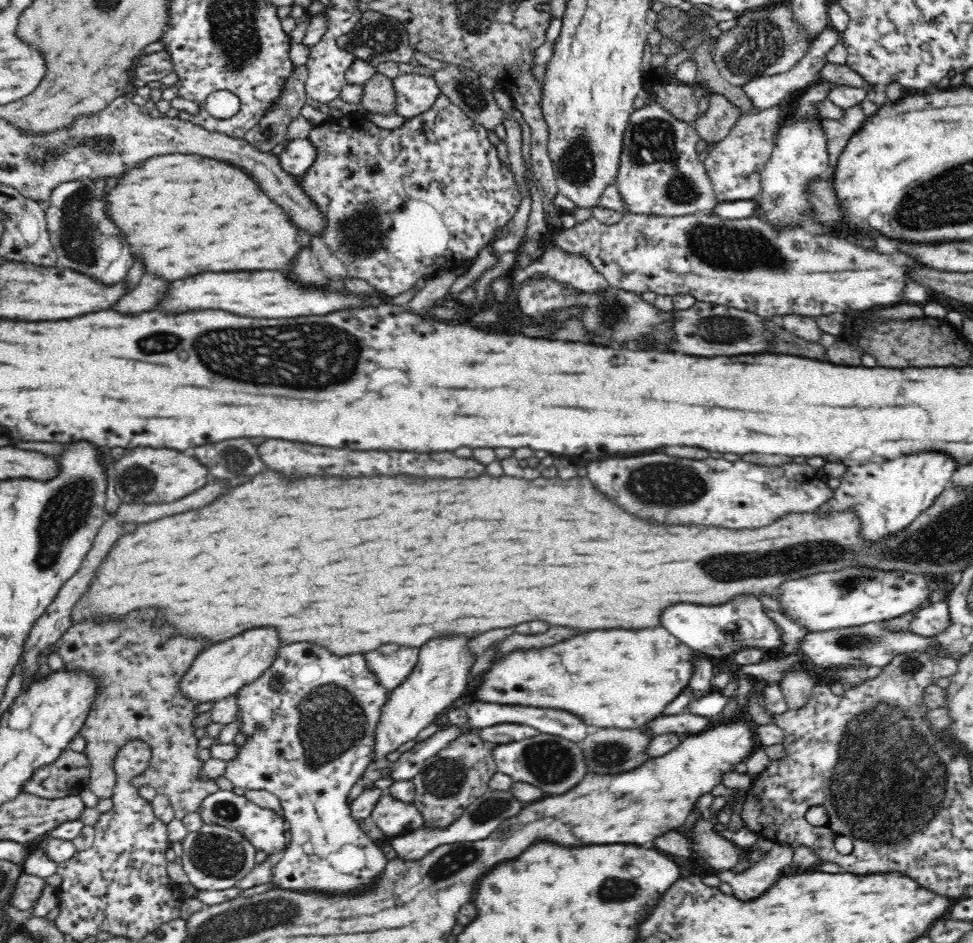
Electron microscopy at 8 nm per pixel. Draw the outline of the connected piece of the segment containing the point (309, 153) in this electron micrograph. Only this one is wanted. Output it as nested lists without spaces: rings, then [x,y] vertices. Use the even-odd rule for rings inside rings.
[[[308,139],[291,140],[279,154],[282,169],[291,176],[301,178],[314,164],[315,152]]]

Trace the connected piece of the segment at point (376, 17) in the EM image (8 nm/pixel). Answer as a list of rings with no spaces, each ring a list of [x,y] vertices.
[[[374,11],[363,12],[352,31],[338,38],[338,46],[345,52],[354,54],[356,59],[368,61],[374,67],[388,61],[394,61],[401,66],[404,63],[410,65],[415,59],[415,52],[409,46],[409,35],[404,25],[396,19]]]

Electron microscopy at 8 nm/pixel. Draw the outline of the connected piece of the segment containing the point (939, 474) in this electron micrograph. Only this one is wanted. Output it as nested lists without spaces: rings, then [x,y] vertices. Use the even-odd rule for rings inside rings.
[[[922,452],[914,456],[900,456],[884,464],[866,464],[848,468],[840,480],[834,496],[817,509],[819,517],[830,517],[834,512],[854,512],[860,520],[861,540],[867,544],[884,542],[906,532],[920,514],[928,512],[940,493],[950,484],[956,470],[954,460],[938,452]]]

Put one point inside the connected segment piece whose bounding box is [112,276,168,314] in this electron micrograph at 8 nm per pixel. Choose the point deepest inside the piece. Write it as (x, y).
(147, 294)

